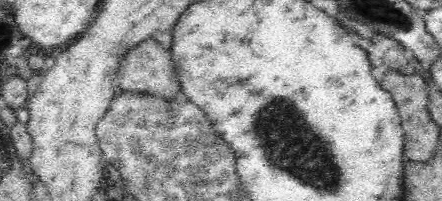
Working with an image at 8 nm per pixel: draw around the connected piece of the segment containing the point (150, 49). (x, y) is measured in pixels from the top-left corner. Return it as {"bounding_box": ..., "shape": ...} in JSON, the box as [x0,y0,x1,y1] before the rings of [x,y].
{"bounding_box":[115,40,180,100],"shape":[[[143,40],[139,44],[135,44],[127,54],[123,54],[119,58],[119,66],[117,70],[117,82],[115,83],[120,92],[152,92],[157,96],[174,100],[180,91],[179,79],[177,78],[177,70],[175,64],[171,60],[171,54],[167,49],[157,42],[157,40]]]}

